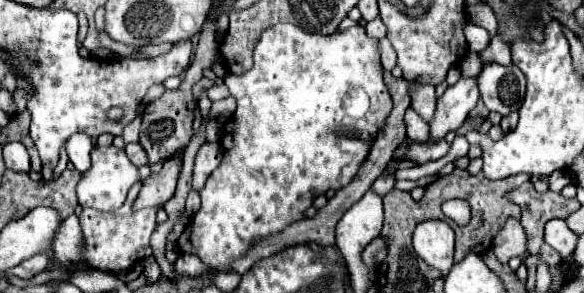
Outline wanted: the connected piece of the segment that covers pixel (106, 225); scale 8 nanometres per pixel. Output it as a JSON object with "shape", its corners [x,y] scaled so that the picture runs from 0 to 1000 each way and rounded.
{"shape":[[[235,625],[221,652],[221,672],[204,720],[176,727],[176,720],[166,720],[166,713],[156,713],[156,706],[142,713],[142,727],[135,741],[142,809],[146,809],[146,829],[149,829],[142,877],[159,918],[183,925],[183,932],[204,932],[204,925],[214,925],[214,918],[235,904],[238,891],[259,877],[255,809],[259,809],[262,782],[269,775],[269,747],[265,747],[269,706],[228,720],[228,686],[231,686],[231,666],[238,659],[238,645],[241,645],[241,625]]]}

